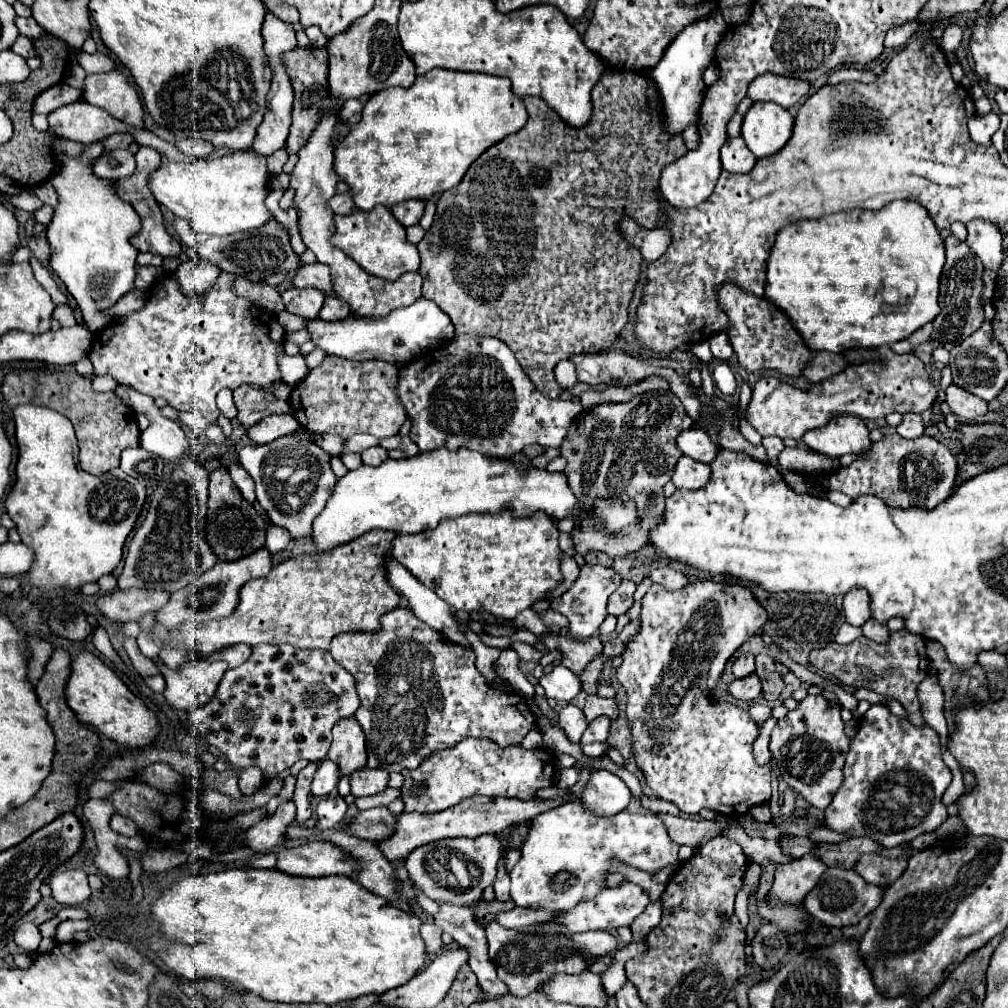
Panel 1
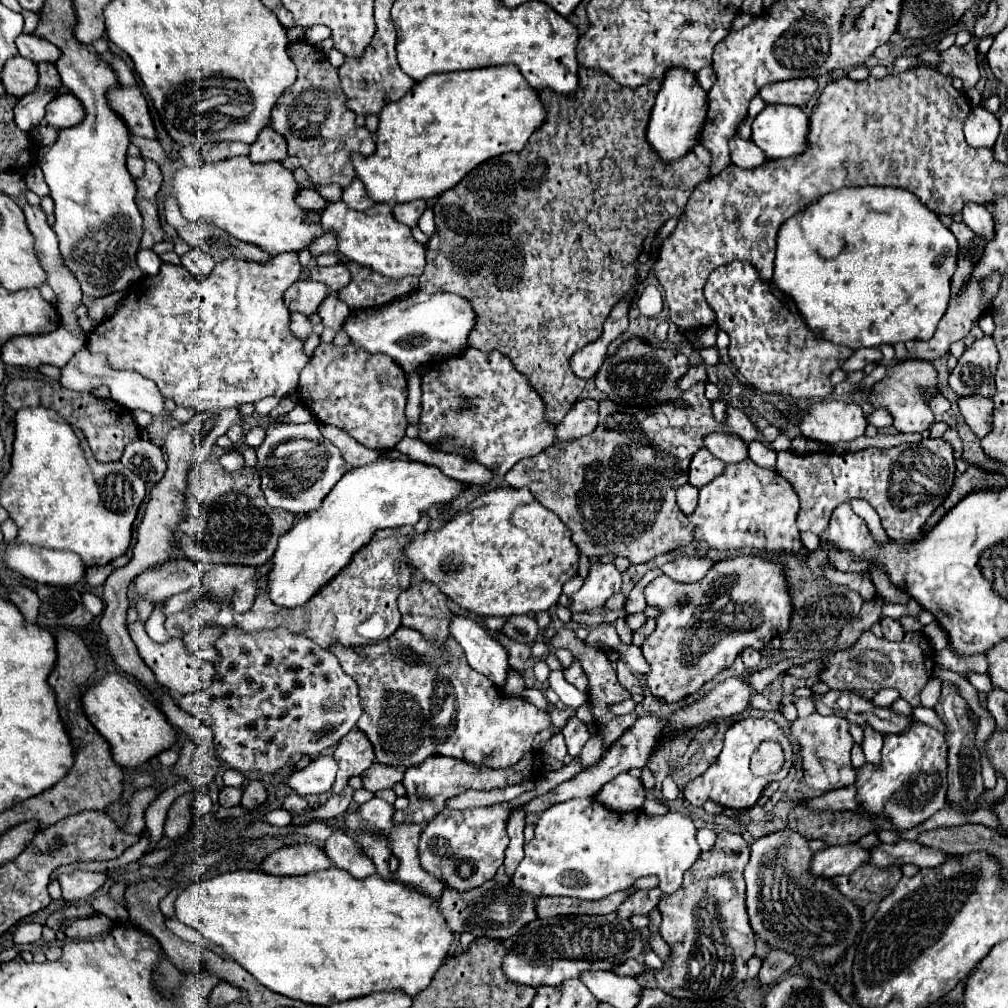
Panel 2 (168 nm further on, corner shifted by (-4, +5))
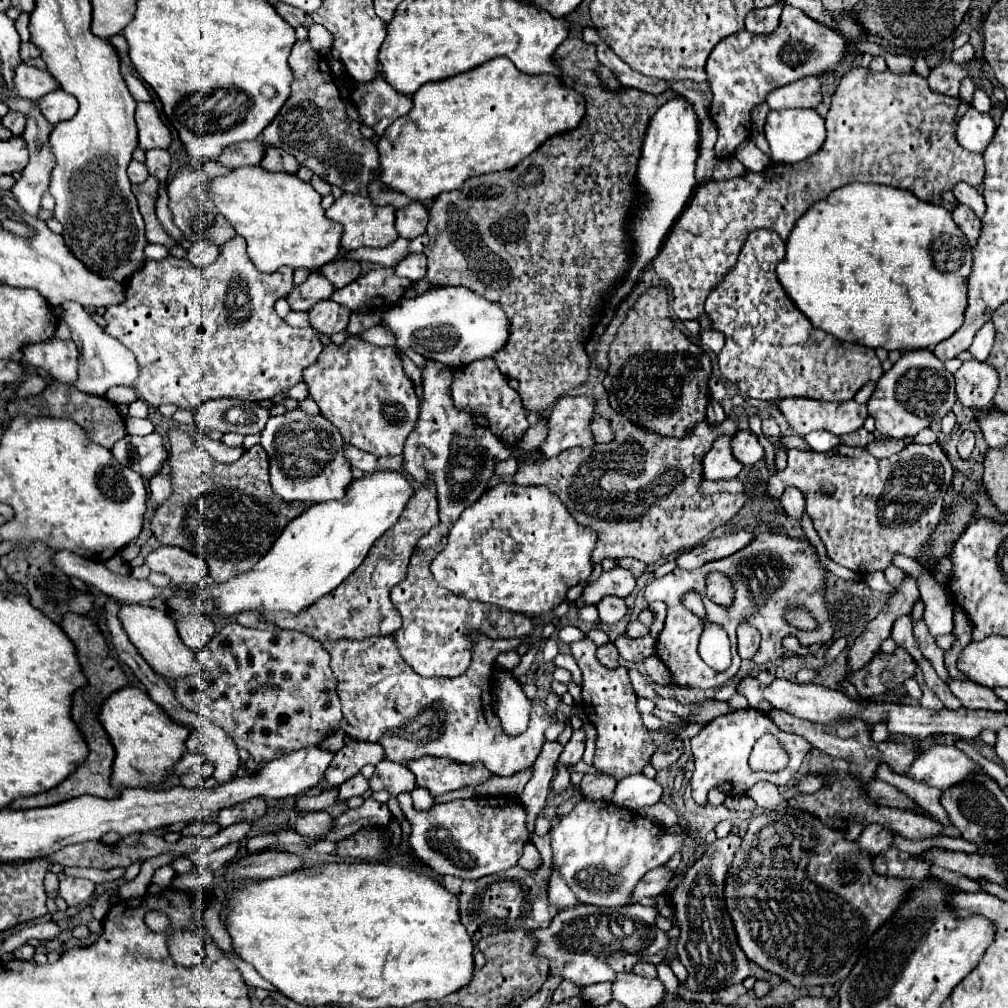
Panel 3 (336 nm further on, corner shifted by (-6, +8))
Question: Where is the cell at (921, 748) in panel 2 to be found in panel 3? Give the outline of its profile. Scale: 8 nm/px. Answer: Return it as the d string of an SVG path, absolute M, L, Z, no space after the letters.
M931 741L929 749L915 759L907 777L913 781L927 783L937 789L949 789L959 781L965 781L973 773L983 773L981 765L969 759L955 745L943 745L939 741Z

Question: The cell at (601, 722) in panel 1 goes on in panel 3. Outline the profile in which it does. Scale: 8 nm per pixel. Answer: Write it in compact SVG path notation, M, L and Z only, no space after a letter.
M585 775L581 781L581 791L585 797L589 799L607 799L613 797L613 789L617 787L617 781L613 781L613 777L607 775Z

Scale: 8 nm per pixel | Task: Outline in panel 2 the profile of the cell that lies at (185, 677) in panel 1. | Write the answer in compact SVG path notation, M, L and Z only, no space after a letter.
M143 622L129 624L129 634L131 634L131 640L135 642L135 646L139 650L139 656L151 668L151 672L155 674L157 682L163 688L185 696L185 694L191 694L191 692L197 692L197 690L211 686L211 678L215 678L215 666L211 662L199 660L197 656L191 656L191 652L187 652L187 646L181 642L181 638L171 638L165 644L157 644L147 636Z

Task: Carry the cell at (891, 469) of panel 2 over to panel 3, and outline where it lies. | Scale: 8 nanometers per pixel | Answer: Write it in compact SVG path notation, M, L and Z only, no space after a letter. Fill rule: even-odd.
M939 443L909 445L901 453L877 461L861 447L835 445L825 453L791 449L787 467L765 481L769 497L779 499L785 487L795 485L805 493L807 513L827 549L827 555L853 571L885 571L895 555L917 559L925 565L925 541L941 521L943 499L951 495L953 467ZM833 483L835 493L823 495L821 485ZM843 517L851 521L853 541L843 543Z

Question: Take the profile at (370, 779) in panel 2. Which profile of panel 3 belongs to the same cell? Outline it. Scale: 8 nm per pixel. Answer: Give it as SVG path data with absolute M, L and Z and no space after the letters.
M381 761L375 765L375 773L369 779L371 791L389 791L391 795L399 795L403 791L413 791L415 789L415 777L413 773L403 765L403 763L391 763L391 761Z

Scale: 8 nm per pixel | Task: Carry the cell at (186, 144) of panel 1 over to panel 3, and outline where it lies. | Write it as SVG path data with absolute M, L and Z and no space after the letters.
M261 139L257 141L241 141L237 145L231 145L223 151L217 161L229 169L245 167L245 165L259 165L265 155L265 145Z

